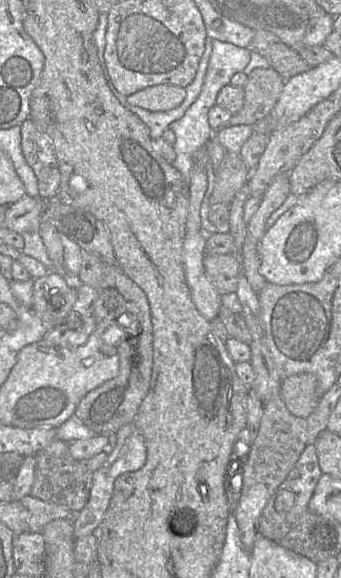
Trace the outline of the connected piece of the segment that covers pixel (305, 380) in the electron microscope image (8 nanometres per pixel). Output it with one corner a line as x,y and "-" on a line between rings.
300,373
281,381
280,396
294,416
307,418
320,400
317,394
317,378
311,373

